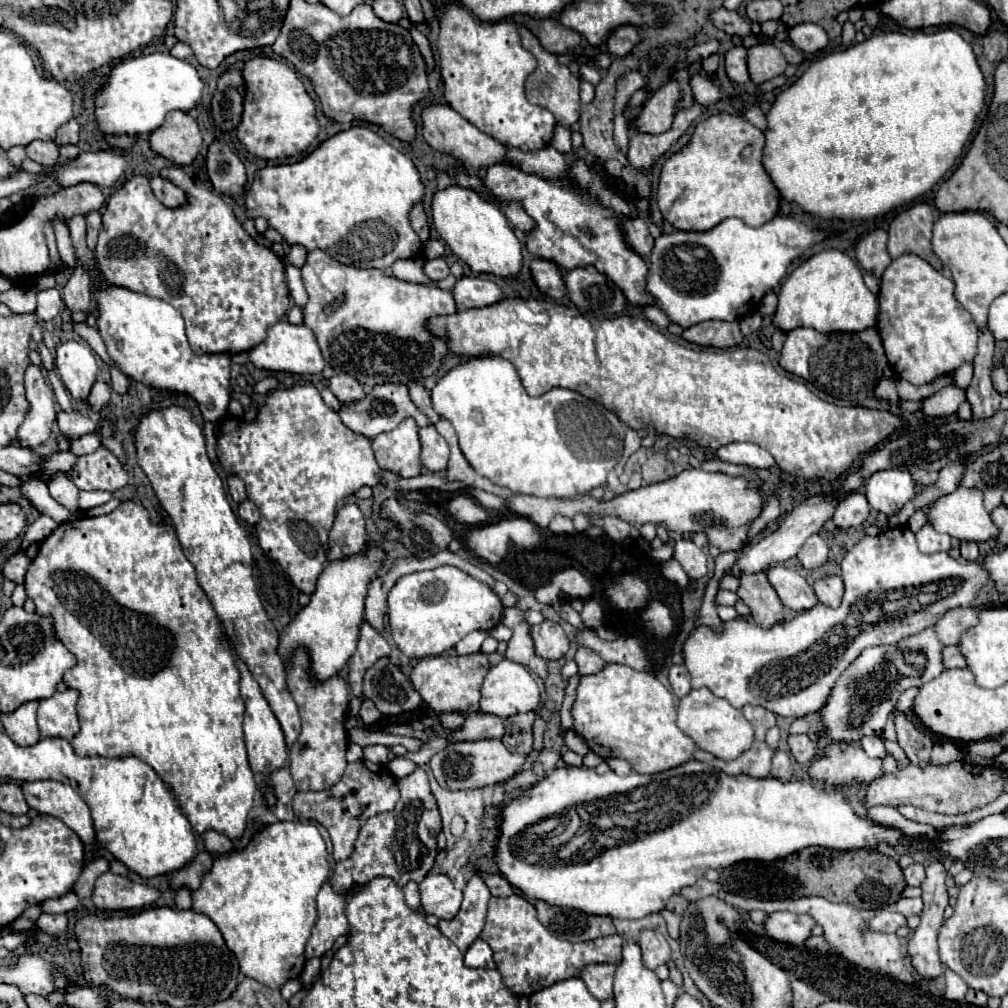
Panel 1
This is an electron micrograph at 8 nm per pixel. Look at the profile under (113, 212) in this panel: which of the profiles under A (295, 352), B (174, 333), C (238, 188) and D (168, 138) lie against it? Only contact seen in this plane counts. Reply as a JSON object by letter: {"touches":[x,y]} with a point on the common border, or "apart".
{"A":{"touches":[266,334]},"B":{"touches":[174,308]},"C":{"touches":[217,192]},"D":{"touches":[177,165]}}

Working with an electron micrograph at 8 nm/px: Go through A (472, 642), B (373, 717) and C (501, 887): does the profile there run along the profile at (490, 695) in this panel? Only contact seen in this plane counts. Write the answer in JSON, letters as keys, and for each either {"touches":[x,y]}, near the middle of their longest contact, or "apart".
{"A":"apart","B":"apart","C":"apart"}

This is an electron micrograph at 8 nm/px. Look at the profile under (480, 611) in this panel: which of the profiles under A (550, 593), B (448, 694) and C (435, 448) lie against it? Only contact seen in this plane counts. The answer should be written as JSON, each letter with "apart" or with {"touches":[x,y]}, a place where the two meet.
{"A":"apart","B":{"touches":[433,654]},"C":"apart"}

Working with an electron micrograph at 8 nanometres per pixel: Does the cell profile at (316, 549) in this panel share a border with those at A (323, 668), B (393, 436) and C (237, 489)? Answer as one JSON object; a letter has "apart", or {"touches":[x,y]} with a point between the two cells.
{"A":{"touches":[318,577]},"B":{"touches":[374,456]},"C":{"touches":[242,480]}}

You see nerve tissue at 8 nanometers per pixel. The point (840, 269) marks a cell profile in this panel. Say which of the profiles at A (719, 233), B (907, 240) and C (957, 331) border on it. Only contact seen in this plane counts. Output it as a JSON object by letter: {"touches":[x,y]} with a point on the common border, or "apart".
{"A":{"touches":[783,279]},"B":"apart","C":{"touches":[878,310]}}

